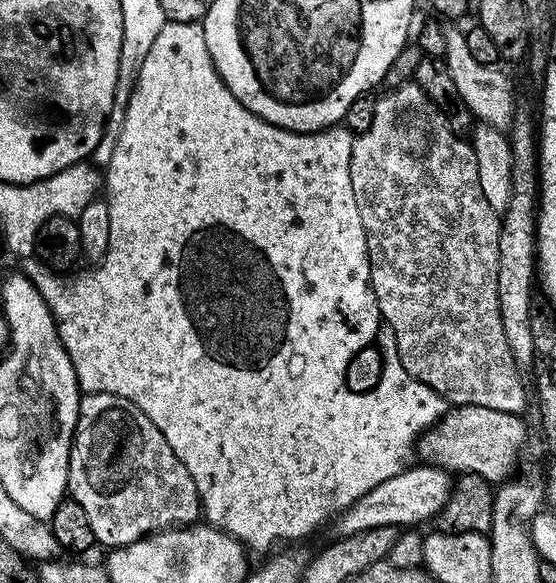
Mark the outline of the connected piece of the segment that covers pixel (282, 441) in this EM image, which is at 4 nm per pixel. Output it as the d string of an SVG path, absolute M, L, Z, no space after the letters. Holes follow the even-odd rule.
M165 22L162 33L158 33L157 39L154 40L154 46L150 48L150 54L146 57L146 61L142 64L142 69L138 73L138 81L130 93L130 101L126 109L126 121L122 121L122 134L118 136L118 145L114 148L114 157L110 157L106 168L106 202L110 209L110 245L106 249L104 258L99 260L97 267L100 268L97 271L90 272L89 275L78 276L73 281L72 288L69 291L60 291L58 280L44 279L46 268L39 259L35 257L29 258L25 262L29 263L22 267L23 274L27 275L28 280L38 289L38 293L42 293L42 297L54 317L58 337L74 365L74 373L81 392L89 395L110 393L138 405L138 409L142 409L142 413L146 413L146 417L150 417L150 421L154 421L154 425L158 425L162 437L166 437L166 441L170 441L170 449L174 449L178 461L182 461L182 465L186 465L186 469L190 469L190 473L194 477L194 485L198 489L203 518L211 526L217 527L219 531L225 531L227 535L234 536L238 542L244 544L245 548L252 553L264 550L264 552L267 552L285 541L304 541L300 539L306 538L311 531L322 526L328 518L329 522L350 505L354 505L354 501L358 501L366 493L370 493L370 489L374 489L374 485L382 485L382 481L402 473L409 466L410 460L408 458L413 458L414 448L420 436L429 427L435 425L446 410L444 396L430 389L424 382L411 377L410 373L407 373L402 365L401 357L398 355L397 337L394 334L394 329L388 323L382 323L378 301L374 297L374 289L370 281L370 261L368 260L366 233L362 229L362 217L358 217L358 201L354 201L354 185L350 185L350 157L352 156L353 138L352 131L344 125L305 133L302 131L287 131L281 127L270 125L264 119L259 119L254 113L250 113L250 109L246 109L242 105L242 101L238 101L238 97L234 97L234 93L230 93L230 89L224 84L224 80L220 78L218 69L210 57L210 49L206 45L203 26L200 23ZM373 340L380 350L380 357L383 361L382 377L379 378L378 385L375 386L374 390L351 391L346 381L346 369L350 365L354 353L358 353L358 349L369 346Z

